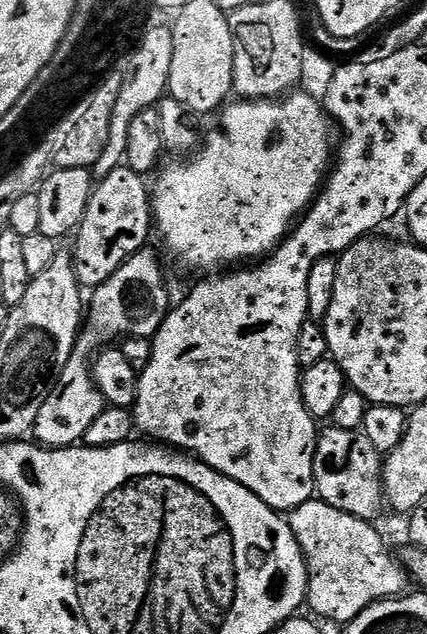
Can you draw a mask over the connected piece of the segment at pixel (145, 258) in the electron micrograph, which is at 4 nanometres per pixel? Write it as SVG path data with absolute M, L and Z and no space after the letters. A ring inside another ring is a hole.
M148 246L141 248L113 276L106 278L106 282L91 289L92 304L90 300L86 308L86 323L79 333L76 348L70 354L66 366L60 371L55 384L48 392L46 402L42 402L42 410L38 410L36 425L31 430L35 443L50 448L79 445L83 441L86 430L94 422L94 418L98 418L98 414L102 414L106 407L98 386L92 381L92 361L97 351L121 338L151 338L156 335L162 322L168 317L170 303L168 304L168 288L164 285L164 268L160 265L159 258L150 249L151 247Z

